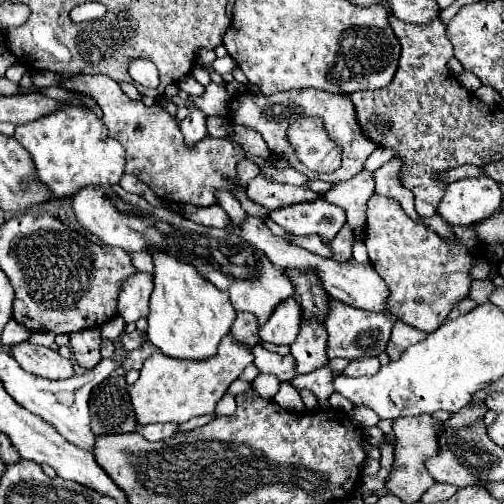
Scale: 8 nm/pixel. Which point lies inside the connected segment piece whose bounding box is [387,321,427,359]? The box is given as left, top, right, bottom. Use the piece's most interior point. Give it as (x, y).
(403, 335)

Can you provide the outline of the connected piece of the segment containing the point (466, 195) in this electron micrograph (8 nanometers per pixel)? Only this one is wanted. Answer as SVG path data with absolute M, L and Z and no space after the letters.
M489 177L461 179L447 185L437 215L451 227L467 227L491 217L501 207L503 193Z

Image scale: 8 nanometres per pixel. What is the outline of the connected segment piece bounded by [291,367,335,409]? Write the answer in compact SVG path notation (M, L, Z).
M321 367L321 369L317 369L317 371L313 371L313 373L297 375L297 379L293 379L291 385L293 385L297 391L309 389L309 391L317 397L319 405L321 405L323 409L327 409L327 407L329 407L329 397L331 397L331 393L333 393L333 385L331 385L333 377L335 377L335 375L329 371L329 367Z

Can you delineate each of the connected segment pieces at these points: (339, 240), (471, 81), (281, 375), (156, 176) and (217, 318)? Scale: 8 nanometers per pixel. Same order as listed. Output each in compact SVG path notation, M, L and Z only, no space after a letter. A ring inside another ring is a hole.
M345 223L341 227L341 231L337 233L337 237L333 239L333 243L329 243L331 251L333 251L333 259L337 259L339 263L347 263L351 259L351 249L353 249L353 241L355 241L355 235L353 235L353 229L349 223Z
M463 71L457 79L459 79L459 81L461 81L461 85L463 85L465 89L469 89L469 91L475 91L475 89L479 89L479 87L481 87L481 81L479 81L473 73Z
M255 345L251 349L253 353L253 365L261 371L261 373L271 373L275 375L279 381L291 381L295 377L295 359L291 355L279 355L279 353L271 353L267 349L263 349L261 345Z
M77 75L77 77L69 77L69 79L61 79L59 81L61 87L65 89L71 89L71 91L83 91L87 95L91 95L99 105L101 105L101 111L103 111L103 121L105 125L109 127L109 135L115 137L117 141L123 143L125 151L127 151L127 165L125 165L125 173L131 173L135 177L139 177L145 185L149 185L155 195L159 195L161 199L175 199L177 203L193 203L197 207L209 207L209 205L215 205L215 191L217 189L229 189L233 191L229 185L227 185L227 179L233 179L237 181L237 173L235 173L235 167L237 167L237 161L243 159L243 149L229 141L229 139L215 139L215 137L205 137L201 143L197 143L193 149L185 147L183 143L183 135L179 131L179 125L177 121L161 107L153 105L153 107L145 107L141 101L131 101L121 89L119 85L109 79L107 75Z
M153 251L153 263L155 263L155 291L151 295L151 313L149 313L149 327L147 327L147 335L151 339L151 343L167 357L173 359L193 359L193 361L205 361L209 357L213 357L217 353L217 347L221 343L221 339L229 333L237 311L233 309L233 305L229 303L229 295L225 295L225 291L217 291L217 287L213 287L213 283L209 283L205 277L201 277L189 263L183 263L163 251Z

